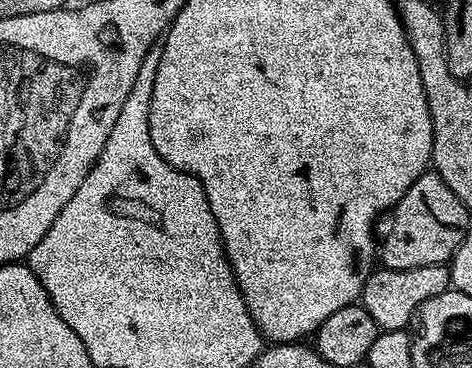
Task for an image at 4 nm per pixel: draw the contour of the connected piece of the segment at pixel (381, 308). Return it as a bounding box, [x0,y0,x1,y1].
[361,264,451,332]

